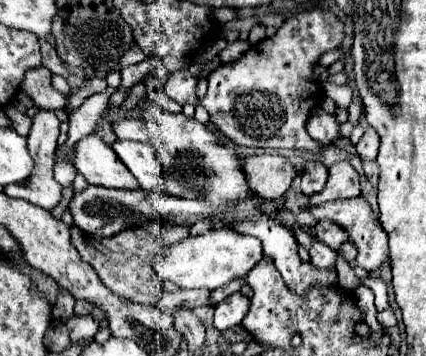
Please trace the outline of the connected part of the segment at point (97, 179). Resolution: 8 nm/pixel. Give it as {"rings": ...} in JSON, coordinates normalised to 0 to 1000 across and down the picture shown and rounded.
{"rings":[[[197,382],[174,421],[174,466],[216,522],[315,534],[319,506],[272,444],[272,427],[230,382]]]}

